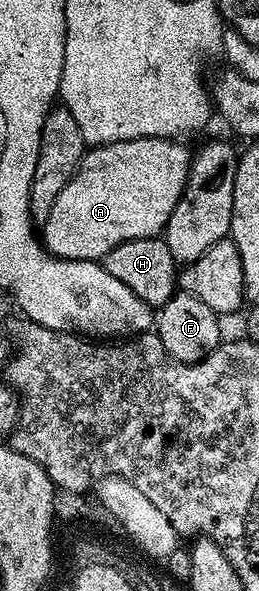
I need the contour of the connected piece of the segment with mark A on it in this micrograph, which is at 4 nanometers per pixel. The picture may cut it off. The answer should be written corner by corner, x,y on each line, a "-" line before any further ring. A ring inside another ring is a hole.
133,139
91,146
83,155
76,174
56,196
52,213
48,213
48,221
40,225
43,247
58,259
100,261
124,241
161,236
168,225
168,217
172,217
172,209
176,209
182,190
186,188
192,151
184,144
174,139

